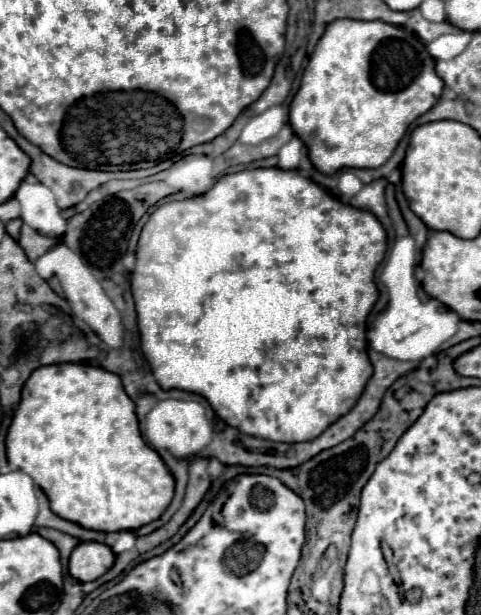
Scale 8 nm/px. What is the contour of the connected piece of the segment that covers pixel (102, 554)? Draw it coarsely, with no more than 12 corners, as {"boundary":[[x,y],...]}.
{"boundary":[[79,543],[69,559],[77,581],[95,581],[115,563],[103,543]]}

